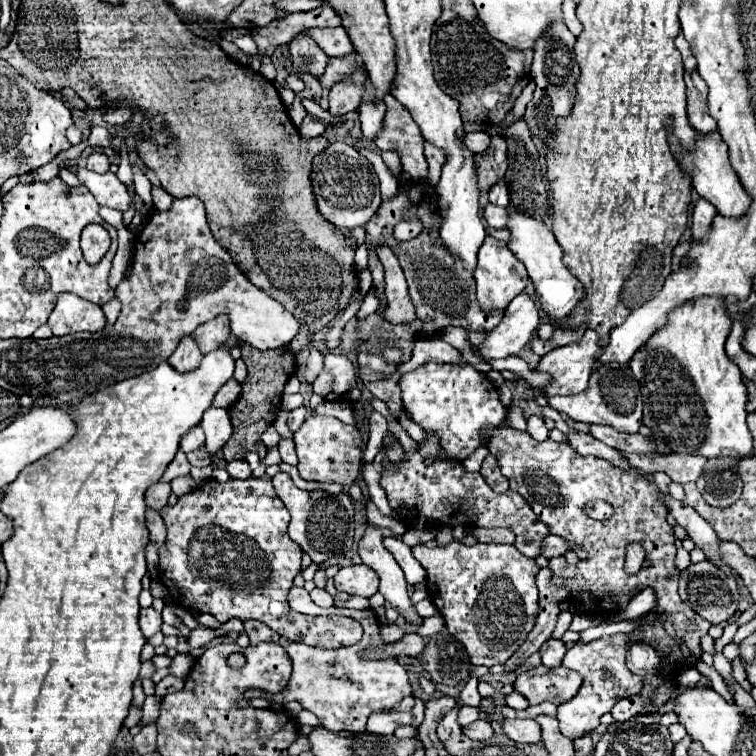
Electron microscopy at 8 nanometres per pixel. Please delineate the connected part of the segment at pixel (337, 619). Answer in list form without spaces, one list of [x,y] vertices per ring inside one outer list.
[[[263,475],[243,481],[229,479],[227,483],[209,479],[191,493],[179,497],[175,505],[163,507],[161,515],[167,525],[167,539],[159,547],[159,571],[163,585],[169,589],[169,595],[177,607],[209,613],[219,623],[225,623],[231,617],[257,619],[287,639],[325,649],[355,645],[361,639],[363,627],[357,619],[341,615],[313,617],[297,613],[289,607],[287,593],[293,587],[295,575],[301,573],[301,549],[287,537],[289,513],[283,501],[279,501],[271,485],[271,477]]]

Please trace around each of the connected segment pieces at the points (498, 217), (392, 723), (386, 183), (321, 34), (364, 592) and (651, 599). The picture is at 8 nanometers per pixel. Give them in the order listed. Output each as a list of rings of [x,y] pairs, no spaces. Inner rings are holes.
[[[487,203],[485,211],[483,211],[483,217],[487,221],[489,227],[495,227],[495,229],[507,229],[507,221],[509,221],[509,213],[505,207],[499,207],[499,205],[491,205]]]
[[[397,711],[397,713],[373,713],[369,717],[367,731],[389,735],[399,725],[411,725],[411,723],[413,723],[413,713],[403,713],[403,711]]]
[[[355,143],[355,149],[357,149],[363,157],[367,157],[367,159],[373,163],[375,173],[379,175],[379,181],[381,181],[381,199],[387,201],[387,199],[395,197],[395,193],[399,193],[399,181],[397,181],[397,177],[393,177],[393,175],[389,173],[389,169],[385,167],[381,155],[375,153],[375,151],[365,149],[361,143]]]
[[[343,27],[335,29],[307,29],[307,33],[315,39],[315,43],[329,55],[329,57],[345,57],[353,53],[353,43]]]
[[[349,565],[339,569],[339,573],[333,577],[337,591],[345,591],[349,595],[361,595],[361,597],[371,597],[377,593],[379,587],[379,577],[373,569],[367,565]]]
[[[647,587],[629,601],[629,605],[619,613],[619,619],[637,619],[637,617],[649,613],[653,607],[655,607],[655,593]]]

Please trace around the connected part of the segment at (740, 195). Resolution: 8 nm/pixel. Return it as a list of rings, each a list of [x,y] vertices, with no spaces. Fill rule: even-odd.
[[[711,133],[709,137],[699,135],[693,153],[683,153],[679,143],[675,141],[675,137],[671,137],[669,143],[671,143],[671,151],[679,157],[681,167],[691,175],[693,187],[701,199],[709,201],[717,209],[717,213],[723,217],[737,219],[737,217],[743,217],[747,213],[747,209],[751,205],[751,195],[743,189],[737,173],[733,171],[733,167],[729,163],[729,155],[727,155],[727,145],[719,133]]]

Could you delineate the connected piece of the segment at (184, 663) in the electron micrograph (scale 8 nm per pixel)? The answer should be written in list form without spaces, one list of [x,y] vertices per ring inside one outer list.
[[[177,653],[177,655],[173,657],[173,663],[171,663],[171,673],[173,673],[175,677],[181,677],[181,679],[187,677],[187,673],[191,671],[193,661],[195,661],[195,657],[193,657],[193,659],[185,659],[185,655],[189,655],[189,653]]]

